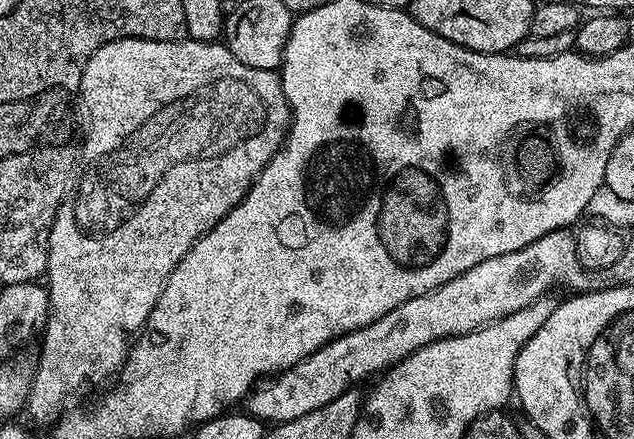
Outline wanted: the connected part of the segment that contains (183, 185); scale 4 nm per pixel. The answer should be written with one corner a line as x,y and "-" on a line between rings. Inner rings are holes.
124,37
103,43
103,47
99,47
99,51
91,55
91,59
87,59
87,67
83,67
79,101
83,109
85,105
85,113
89,116
89,130
85,133
85,145
83,141
79,149
79,176
72,194
73,206
69,206
69,203
62,204
49,232
49,318
45,320
45,328
39,337
41,358
36,358
35,361
27,402
27,413
37,421
49,421
48,423
56,422
66,412
72,393
77,393
88,385
104,386
108,377
116,378
120,374
125,360
129,358
131,342
147,323
155,303
159,303
159,295
163,295
163,287
171,271
175,271
183,255
191,251
191,247
204,233
211,231
211,227
218,225
245,198
253,180
285,144
291,120
280,76
272,69
256,69
239,63
239,59
231,55
227,46
212,41
144,41
138,37

